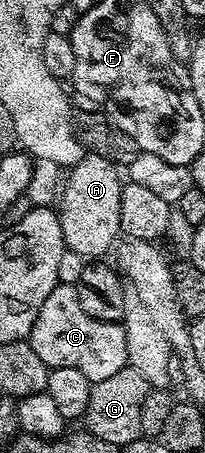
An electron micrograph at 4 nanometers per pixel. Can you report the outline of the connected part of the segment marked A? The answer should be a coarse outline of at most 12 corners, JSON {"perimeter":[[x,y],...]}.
{"perimeter":[[86,151],[59,199],[68,251],[93,262],[122,235],[118,165]]}

